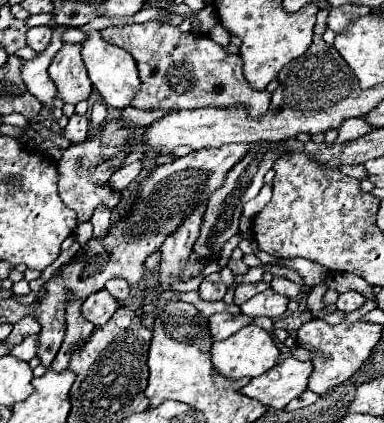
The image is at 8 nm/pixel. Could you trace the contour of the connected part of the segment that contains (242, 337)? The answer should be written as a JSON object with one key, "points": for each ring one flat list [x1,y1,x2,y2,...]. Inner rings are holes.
{"points":[[251,323,251,325,243,327,239,333,231,335,229,339,215,341,211,355,213,355,213,365,221,375,225,375,229,379,241,379,241,377,253,379,253,377,259,377,259,375,263,375,265,371,269,371,271,367,277,365,279,347,273,341,271,333,267,333,265,329]]}

